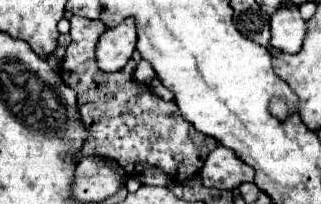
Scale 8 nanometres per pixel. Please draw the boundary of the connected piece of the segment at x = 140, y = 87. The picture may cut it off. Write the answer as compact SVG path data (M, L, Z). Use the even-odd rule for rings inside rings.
M71 17L71 45L61 61L63 83L77 93L77 107L87 129L87 139L77 151L75 159L97 155L117 161L125 175L139 175L149 167L161 167L175 181L183 183L193 173L197 173L205 157L217 147L217 141L209 135L199 133L191 123L187 123L179 113L175 101L165 101L157 97L147 85L137 83L133 77L135 61L131 59L121 71L105 73L97 67L95 45L99 35L105 31L101 21Z

